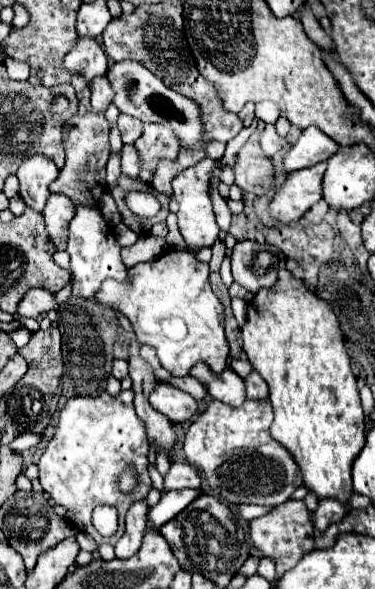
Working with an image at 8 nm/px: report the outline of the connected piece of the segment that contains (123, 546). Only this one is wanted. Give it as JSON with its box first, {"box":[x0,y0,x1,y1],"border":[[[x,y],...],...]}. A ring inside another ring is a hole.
{"box":[114,500,148,560],"border":[[[146,500],[130,506],[130,510],[126,514],[126,532],[114,548],[116,558],[124,560],[124,558],[130,558],[132,554],[136,554],[136,550],[140,550],[140,542],[146,534],[146,512],[148,512]]]}

